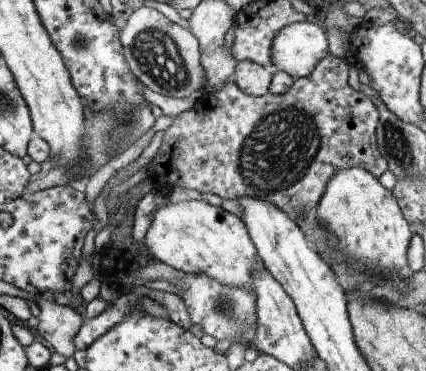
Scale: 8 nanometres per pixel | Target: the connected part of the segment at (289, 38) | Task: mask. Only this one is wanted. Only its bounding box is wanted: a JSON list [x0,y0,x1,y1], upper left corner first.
[270,20,331,79]

